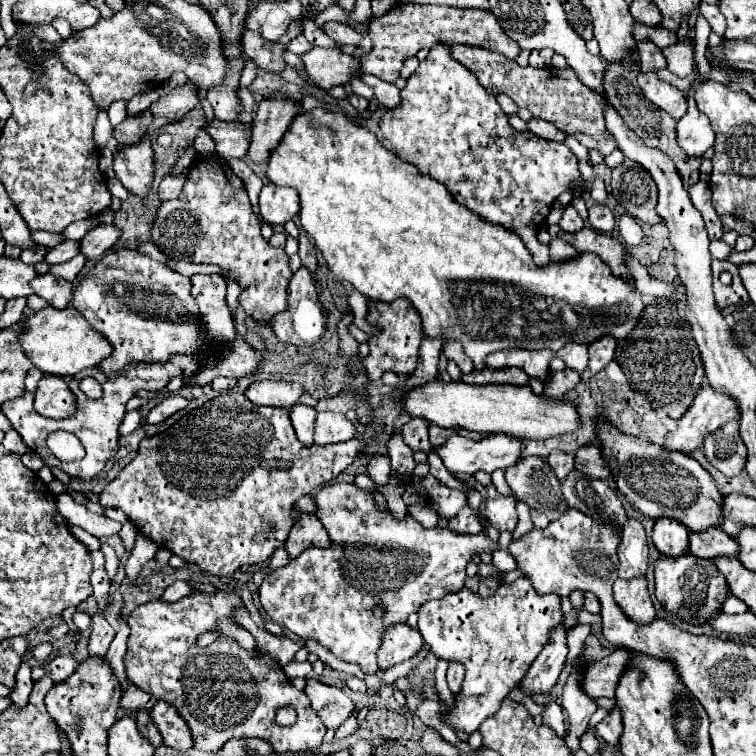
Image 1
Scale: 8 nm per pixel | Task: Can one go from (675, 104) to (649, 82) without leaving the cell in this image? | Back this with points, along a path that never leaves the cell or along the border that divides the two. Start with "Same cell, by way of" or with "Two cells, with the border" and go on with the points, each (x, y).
Same cell, by way of (657, 98)

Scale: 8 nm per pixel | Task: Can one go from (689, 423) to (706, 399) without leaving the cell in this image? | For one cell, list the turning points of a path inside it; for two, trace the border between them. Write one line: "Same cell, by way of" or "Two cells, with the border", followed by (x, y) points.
Same cell, by way of (688, 421)

